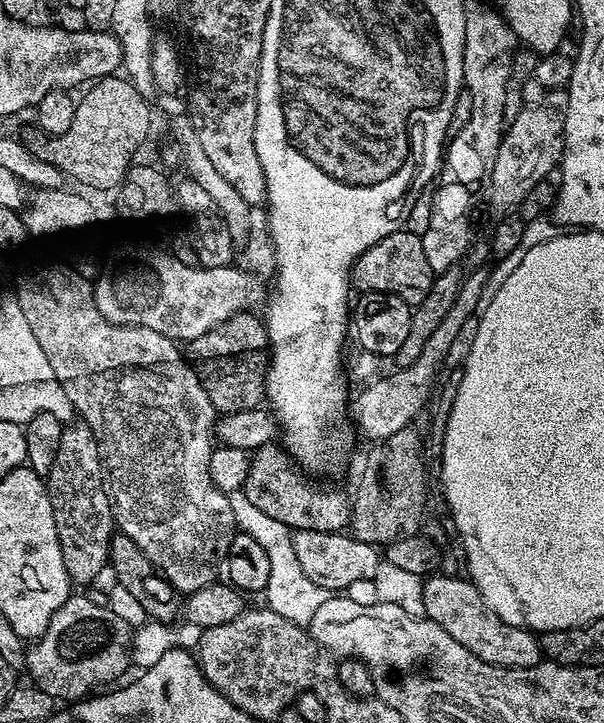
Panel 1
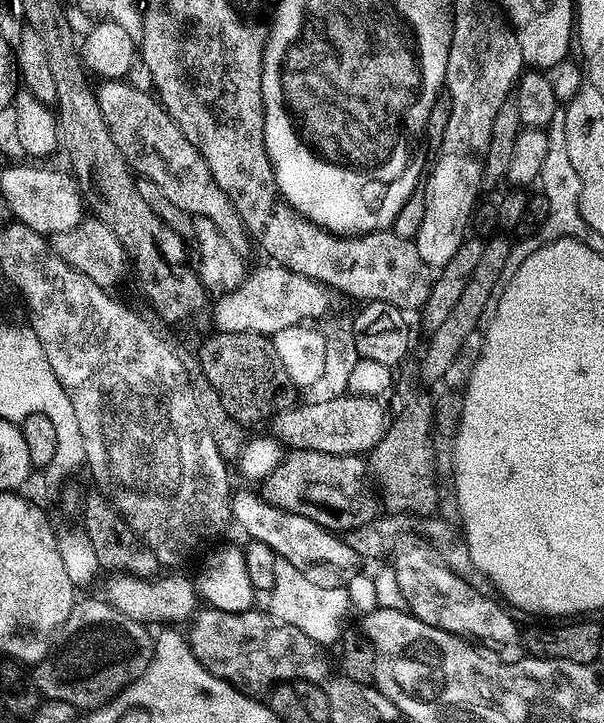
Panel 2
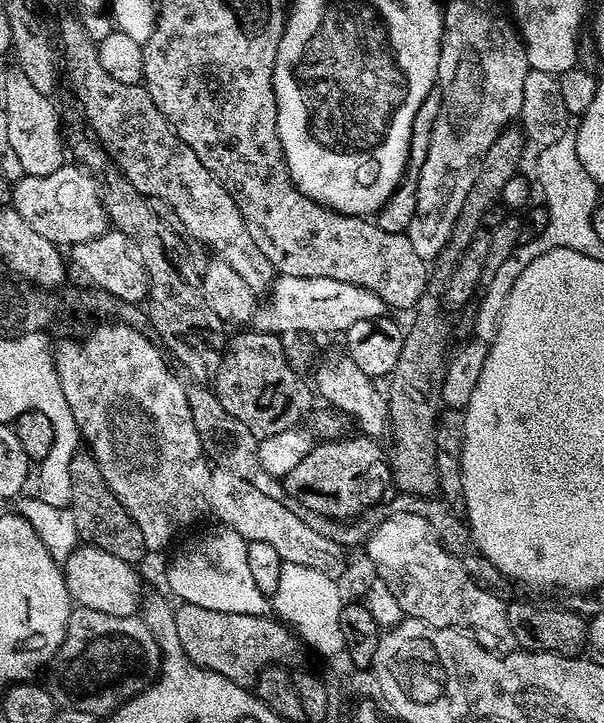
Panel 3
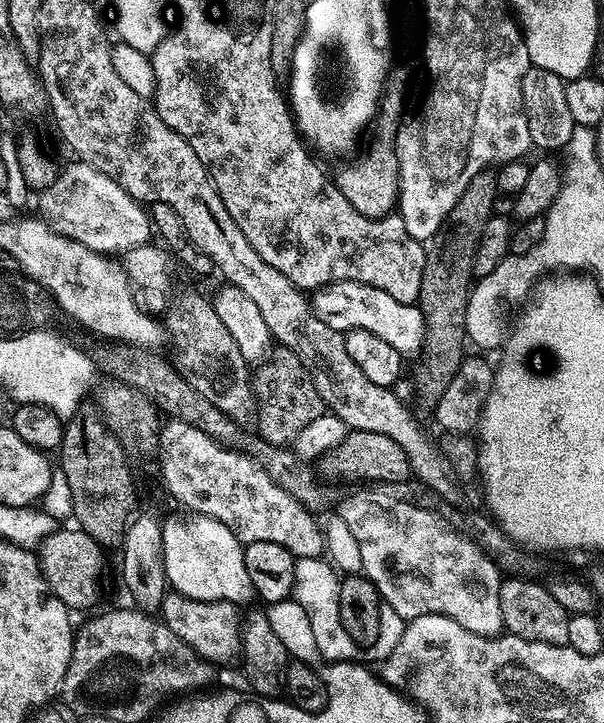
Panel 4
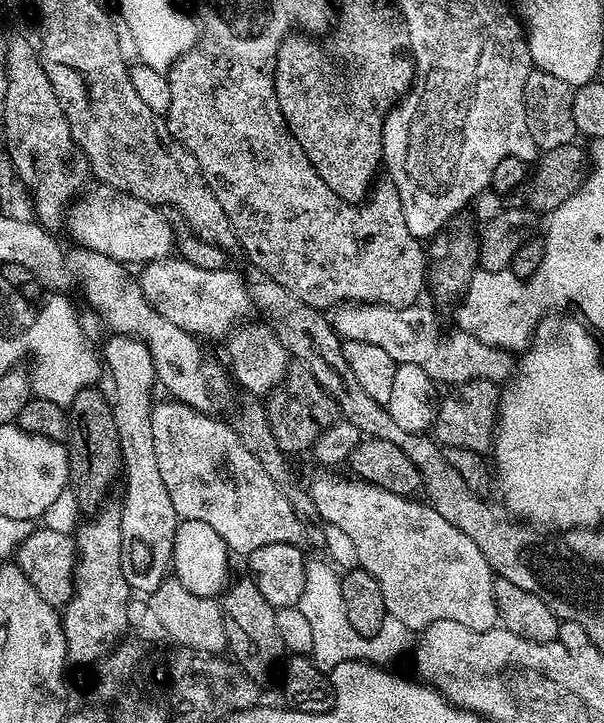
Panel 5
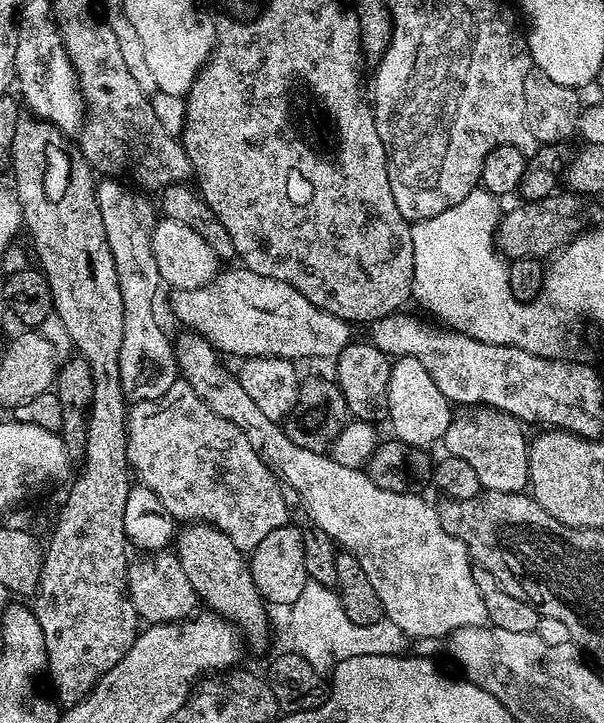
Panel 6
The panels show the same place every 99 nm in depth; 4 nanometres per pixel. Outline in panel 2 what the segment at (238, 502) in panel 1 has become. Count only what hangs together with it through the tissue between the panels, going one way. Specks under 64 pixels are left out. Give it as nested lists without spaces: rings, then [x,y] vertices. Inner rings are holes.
[[[276,557],[274,562],[274,586],[270,593],[272,599],[271,615],[276,619],[286,622],[290,626],[298,626],[306,638],[314,638],[314,642],[325,646],[335,645],[341,639],[342,627],[340,622],[344,618],[346,610],[346,597],[344,588],[323,588],[314,586],[302,570],[290,566],[286,558]]]

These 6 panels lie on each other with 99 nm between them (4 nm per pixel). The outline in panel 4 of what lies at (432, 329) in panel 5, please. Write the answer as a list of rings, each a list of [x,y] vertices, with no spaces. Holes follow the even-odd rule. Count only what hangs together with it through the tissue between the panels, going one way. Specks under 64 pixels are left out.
[[[343,280],[315,289],[311,293],[310,303],[312,313],[322,318],[326,326],[334,326],[334,330],[345,334],[350,330],[370,330],[370,334],[378,334],[378,338],[390,342],[390,346],[394,346],[394,350],[398,350],[405,358],[415,357],[423,344],[425,320],[420,308],[416,304],[390,298],[386,290],[378,290],[362,282]]]

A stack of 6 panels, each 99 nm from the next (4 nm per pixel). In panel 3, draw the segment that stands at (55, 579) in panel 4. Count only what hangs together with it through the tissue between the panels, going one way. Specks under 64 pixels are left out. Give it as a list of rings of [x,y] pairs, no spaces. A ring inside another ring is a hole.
[[[84,542],[72,551],[69,560],[63,561],[62,567],[68,597],[73,605],[102,610],[102,614],[114,614],[118,618],[135,616],[141,611],[146,588],[140,585],[137,569],[122,558],[114,558],[114,554],[106,554],[106,550]]]

